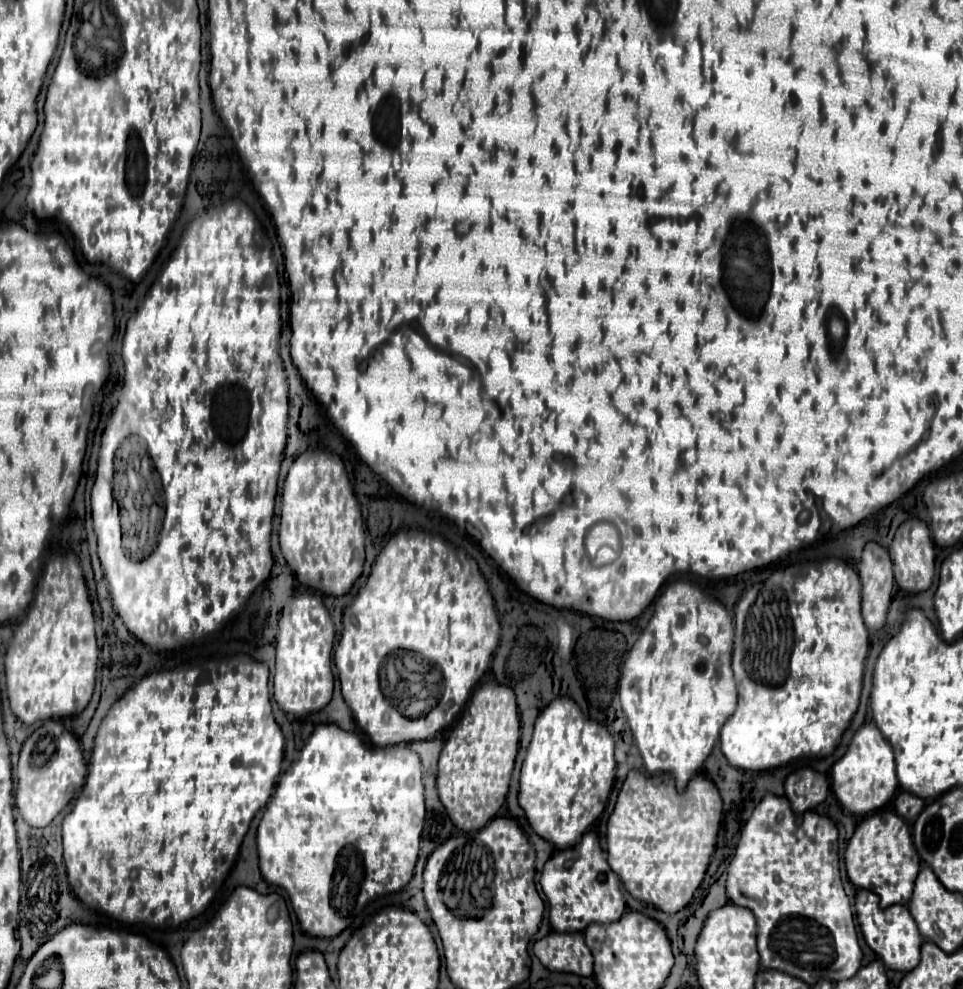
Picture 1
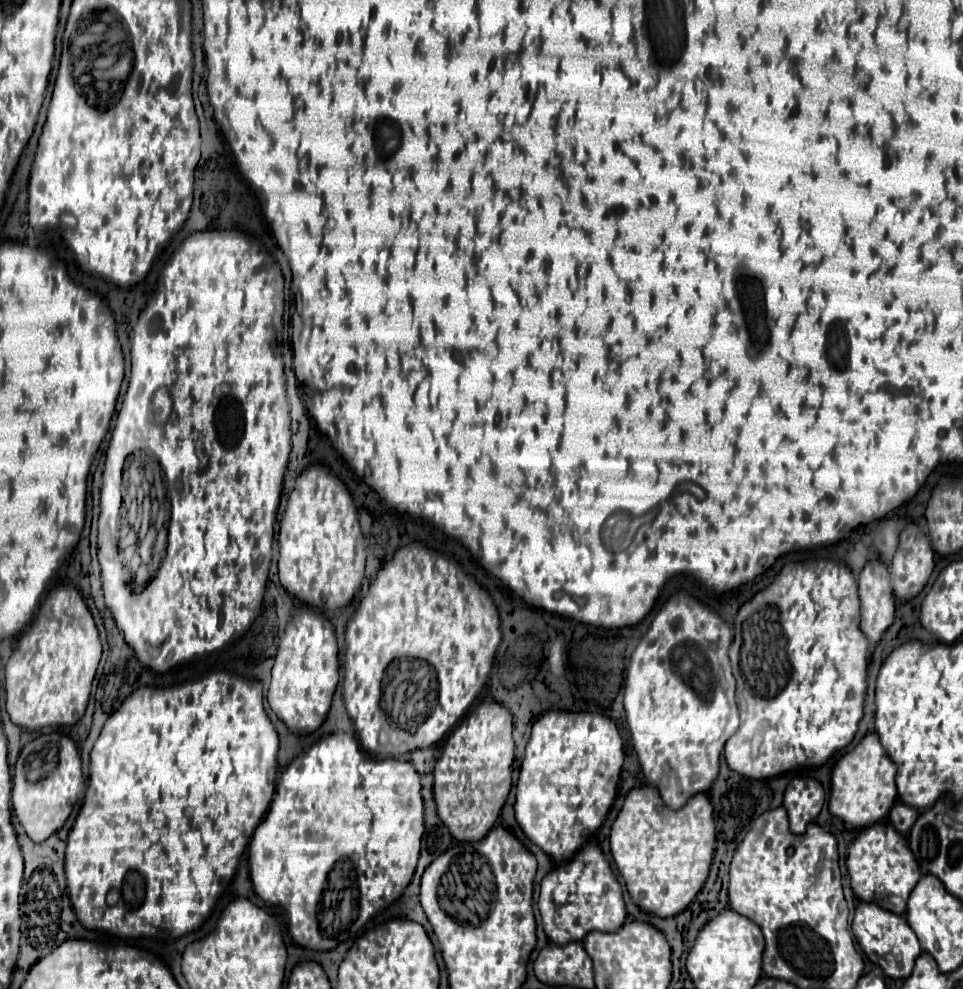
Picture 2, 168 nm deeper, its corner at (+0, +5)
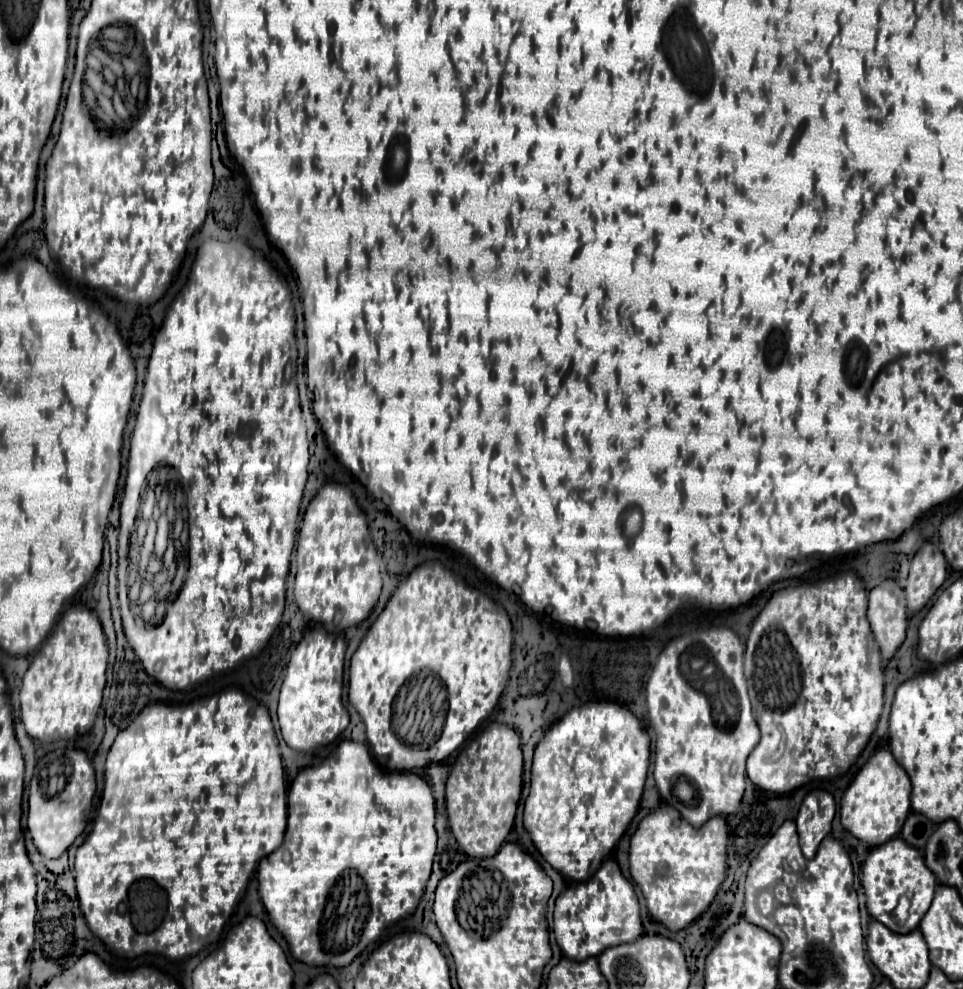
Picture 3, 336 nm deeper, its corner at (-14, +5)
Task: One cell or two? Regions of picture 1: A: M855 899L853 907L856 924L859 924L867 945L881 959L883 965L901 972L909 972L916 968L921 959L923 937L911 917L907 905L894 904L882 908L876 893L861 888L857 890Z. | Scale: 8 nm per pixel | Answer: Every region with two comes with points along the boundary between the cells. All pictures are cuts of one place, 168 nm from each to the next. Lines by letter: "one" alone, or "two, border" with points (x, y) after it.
A: one

